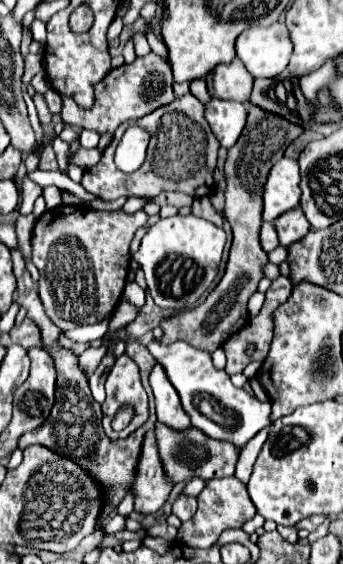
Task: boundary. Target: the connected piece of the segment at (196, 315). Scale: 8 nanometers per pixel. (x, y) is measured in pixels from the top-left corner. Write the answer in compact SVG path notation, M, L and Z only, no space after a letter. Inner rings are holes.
M249 104L247 110L247 124L241 132L237 144L229 150L225 162L225 176L227 176L227 192L225 192L225 220L231 224L233 230L233 244L229 250L229 260L221 282L211 290L211 294L195 308L177 312L165 320L161 320L163 328L163 344L171 344L183 340L195 348L205 352L215 352L223 346L223 342L243 328L249 320L247 300L257 290L259 280L263 278L263 266L269 262L267 252L259 244L259 230L261 230L261 208L263 208L263 188L269 176L269 170L277 160L283 158L285 148L303 134L303 128L277 116L273 112L265 112Z

